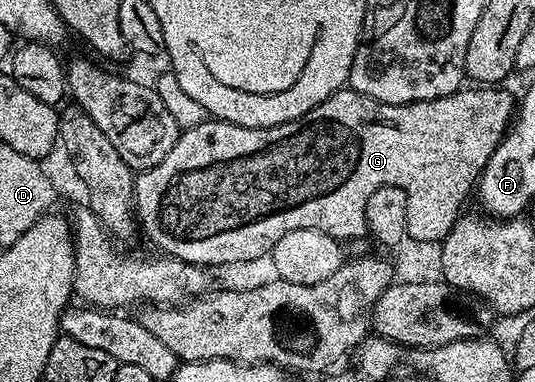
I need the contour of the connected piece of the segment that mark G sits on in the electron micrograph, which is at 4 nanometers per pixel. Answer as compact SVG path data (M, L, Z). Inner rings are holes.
M344 88L336 94L331 94L317 108L313 108L305 116L280 126L257 128L250 130L232 122L208 120L197 124L197 128L189 128L180 133L177 144L169 151L169 156L161 160L151 170L145 170L134 175L134 217L137 219L138 229L147 233L147 238L155 246L160 246L164 255L179 258L182 262L191 262L194 266L212 268L211 266L235 266L238 262L255 262L258 258L266 259L271 249L285 236L287 232L297 232L301 228L313 228L325 232L329 236L340 240L346 238L367 238L369 231L366 222L366 201L369 196L385 185L399 186L408 194L408 226L407 236L417 241L435 241L442 243L449 231L455 226L455 221L461 217L464 209L463 201L472 197L485 164L498 148L503 135L507 133L513 115L517 110L516 99L511 99L503 88L460 88L454 94L444 98L434 98L424 102L410 102L409 104L385 104L365 96L361 92Z

